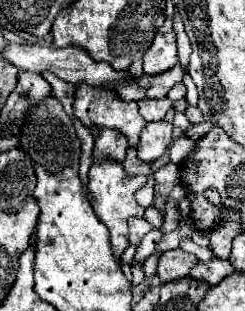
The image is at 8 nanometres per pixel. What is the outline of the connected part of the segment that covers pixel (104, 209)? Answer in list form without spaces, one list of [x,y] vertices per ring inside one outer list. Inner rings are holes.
[[[102,158],[102,160],[92,162],[88,178],[90,178],[88,190],[94,196],[94,204],[92,206],[96,210],[96,216],[108,226],[112,252],[114,252],[114,258],[118,260],[120,254],[124,252],[124,248],[128,246],[128,226],[126,226],[126,220],[132,218],[132,216],[138,216],[138,218],[144,216],[144,208],[136,202],[134,194],[136,194],[136,190],[140,190],[146,184],[146,176],[130,176],[130,174],[124,172],[122,162],[110,160],[110,158]]]

